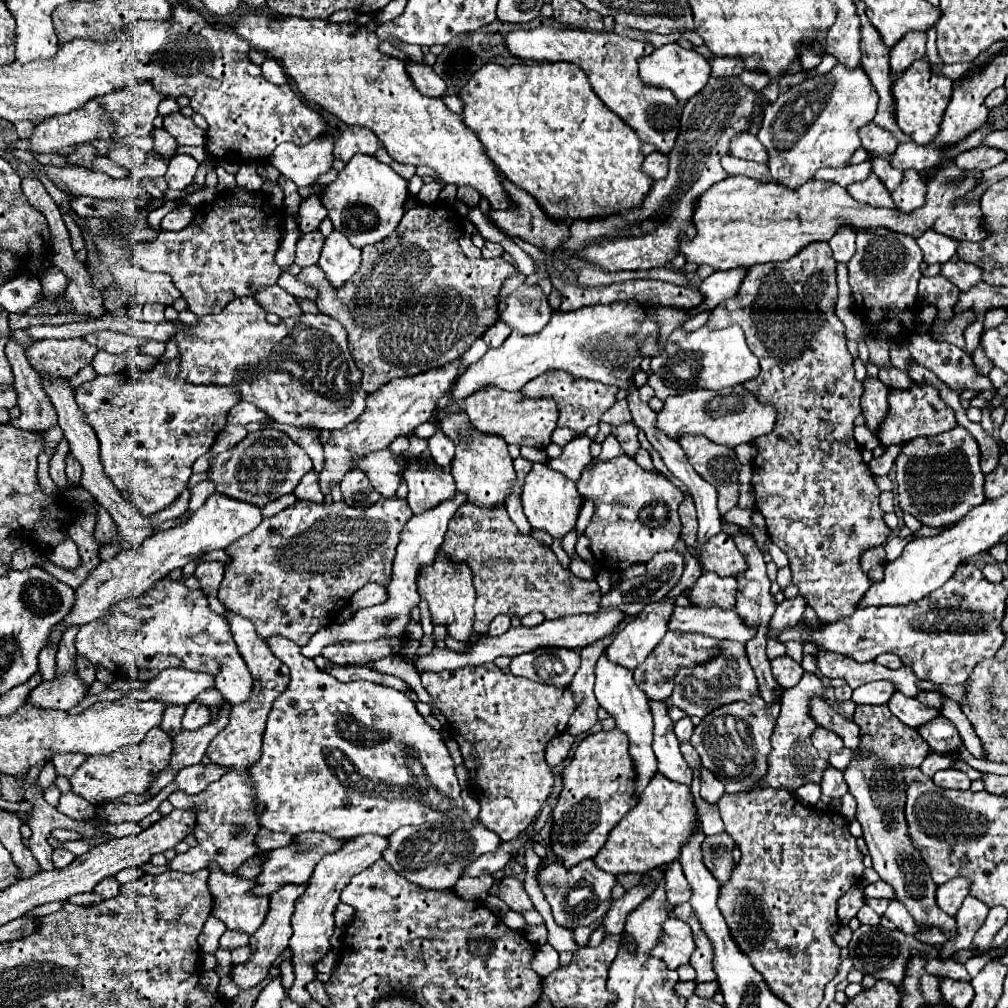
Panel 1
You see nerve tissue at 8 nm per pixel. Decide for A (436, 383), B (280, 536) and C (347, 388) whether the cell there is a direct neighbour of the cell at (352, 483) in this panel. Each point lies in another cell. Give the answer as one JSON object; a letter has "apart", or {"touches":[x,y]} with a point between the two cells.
{"A":{"touches":[344,475]},"B":{"touches":[359,507]},"C":"apart"}

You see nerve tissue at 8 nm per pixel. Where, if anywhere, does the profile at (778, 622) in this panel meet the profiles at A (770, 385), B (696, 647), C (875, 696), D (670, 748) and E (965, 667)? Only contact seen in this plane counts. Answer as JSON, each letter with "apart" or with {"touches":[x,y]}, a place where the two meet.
{"A":{"touches":[803,598]},"B":"apart","C":"apart","D":"apart","E":{"touches":[786,630]}}

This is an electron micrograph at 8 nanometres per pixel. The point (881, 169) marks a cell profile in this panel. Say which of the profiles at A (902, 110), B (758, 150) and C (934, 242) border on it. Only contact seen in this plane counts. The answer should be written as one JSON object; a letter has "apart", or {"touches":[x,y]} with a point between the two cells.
{"A":"apart","B":"apart","C":"apart"}

